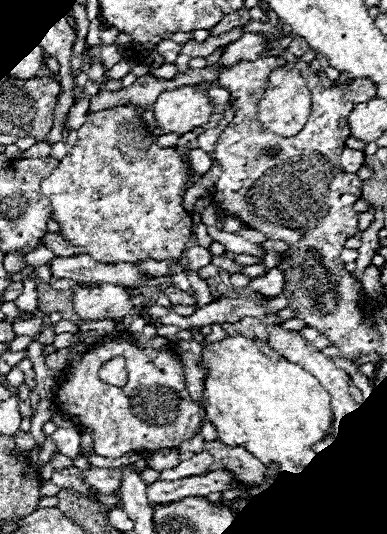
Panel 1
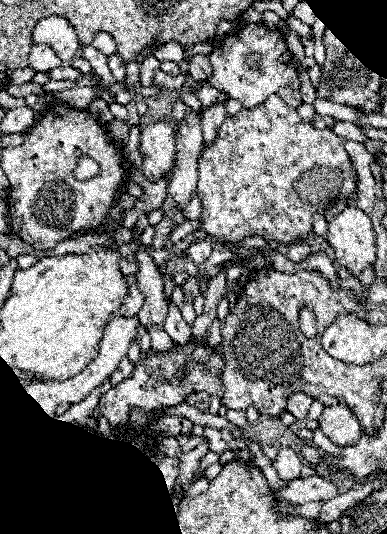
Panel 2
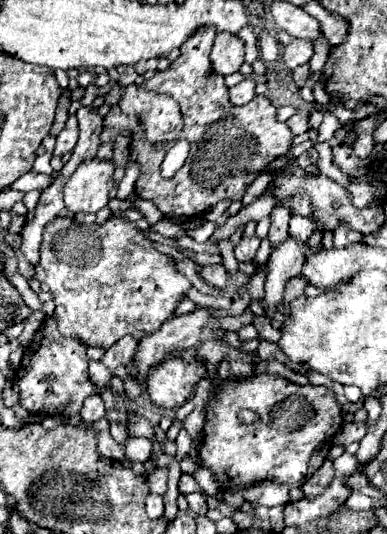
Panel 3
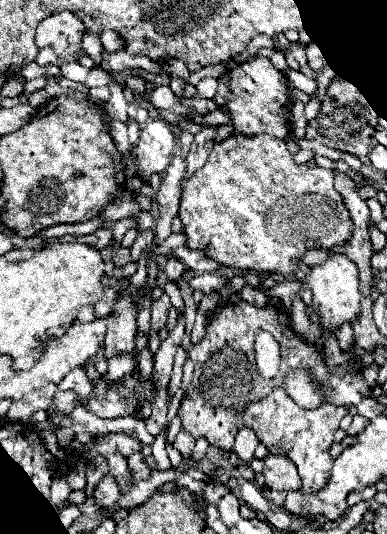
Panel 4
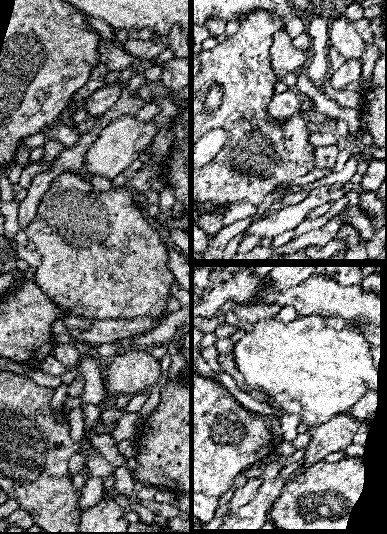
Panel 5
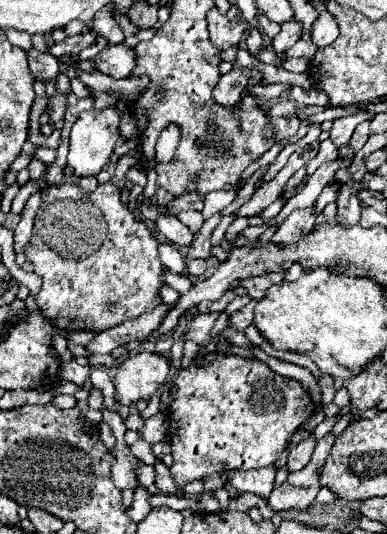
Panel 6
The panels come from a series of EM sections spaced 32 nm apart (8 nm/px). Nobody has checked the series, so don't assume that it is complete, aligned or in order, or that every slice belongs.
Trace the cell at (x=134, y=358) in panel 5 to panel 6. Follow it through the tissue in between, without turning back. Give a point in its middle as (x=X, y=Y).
(x=141, y=375)

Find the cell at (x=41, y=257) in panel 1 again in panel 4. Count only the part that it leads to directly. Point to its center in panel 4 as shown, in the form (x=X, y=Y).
(x=218, y=117)

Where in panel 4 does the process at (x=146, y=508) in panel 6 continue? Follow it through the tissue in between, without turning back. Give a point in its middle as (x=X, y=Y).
(x=91, y=44)

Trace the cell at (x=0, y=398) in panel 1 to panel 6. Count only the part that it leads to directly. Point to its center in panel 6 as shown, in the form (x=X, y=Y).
(x=162, y=526)

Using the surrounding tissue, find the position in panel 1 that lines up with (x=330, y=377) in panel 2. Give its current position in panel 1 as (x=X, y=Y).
(x=324, y=128)

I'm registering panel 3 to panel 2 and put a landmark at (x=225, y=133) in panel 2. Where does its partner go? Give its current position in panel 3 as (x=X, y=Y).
(x=113, y=338)

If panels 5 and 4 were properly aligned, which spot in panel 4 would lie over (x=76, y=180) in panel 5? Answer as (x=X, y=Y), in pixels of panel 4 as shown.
(x=337, y=242)

